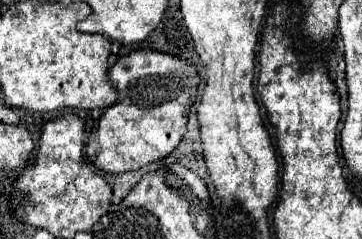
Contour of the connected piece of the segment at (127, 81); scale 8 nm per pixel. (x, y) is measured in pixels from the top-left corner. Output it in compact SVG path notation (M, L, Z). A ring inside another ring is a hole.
M138 49L112 65L110 79L116 87L126 87L126 97L100 117L98 131L86 149L88 159L106 173L124 173L170 155L186 135L188 113L200 83L198 69L168 53Z

